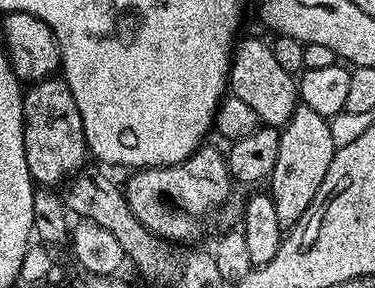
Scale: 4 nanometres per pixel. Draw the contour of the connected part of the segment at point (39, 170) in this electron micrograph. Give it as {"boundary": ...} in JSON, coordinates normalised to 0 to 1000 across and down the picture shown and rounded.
{"boundary":[[[131,260],[117,278],[72,299],[64,326],[64,521],[69,580],[88,632],[107,649],[149,649],[157,628],[179,632],[227,583],[224,556],[237,556],[240,535],[219,441],[219,399],[208,399],[208,358],[197,358],[197,330],[168,264]]]}

